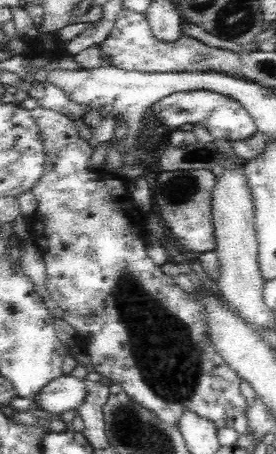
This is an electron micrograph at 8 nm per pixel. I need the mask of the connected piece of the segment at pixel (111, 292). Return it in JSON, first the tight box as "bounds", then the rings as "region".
{"bounds":[30,105,250,435],"region":[[[40,105],[30,110],[30,115],[33,116],[40,128],[44,153],[46,153],[44,176],[31,188],[31,192],[33,192],[37,199],[38,207],[30,217],[30,240],[41,253],[46,266],[44,286],[48,290],[52,300],[56,300],[56,304],[64,310],[62,318],[69,322],[77,330],[76,334],[86,342],[84,351],[90,355],[90,362],[94,364],[95,372],[98,372],[102,377],[110,378],[113,383],[120,384],[121,390],[134,402],[151,410],[162,422],[178,425],[183,410],[189,409],[198,416],[211,420],[218,428],[228,426],[234,428],[239,435],[248,434],[250,425],[248,425],[248,417],[246,417],[246,399],[240,393],[240,375],[228,366],[223,356],[218,354],[213,347],[209,337],[209,328],[205,321],[205,308],[202,306],[201,297],[198,296],[198,292],[196,290],[189,293],[183,291],[176,285],[174,278],[168,276],[168,274],[164,274],[160,269],[160,265],[156,265],[150,256],[148,256],[146,249],[150,242],[144,242],[142,236],[130,236],[132,230],[134,230],[134,222],[128,218],[128,214],[120,212],[124,208],[118,202],[118,196],[114,198],[114,194],[112,194],[114,188],[112,188],[110,174],[105,171],[102,174],[98,174],[96,170],[89,169],[86,166],[87,157],[90,157],[94,151],[90,151],[87,140],[83,140],[79,136],[74,122],[65,114],[50,110],[49,108],[42,108]]]}

